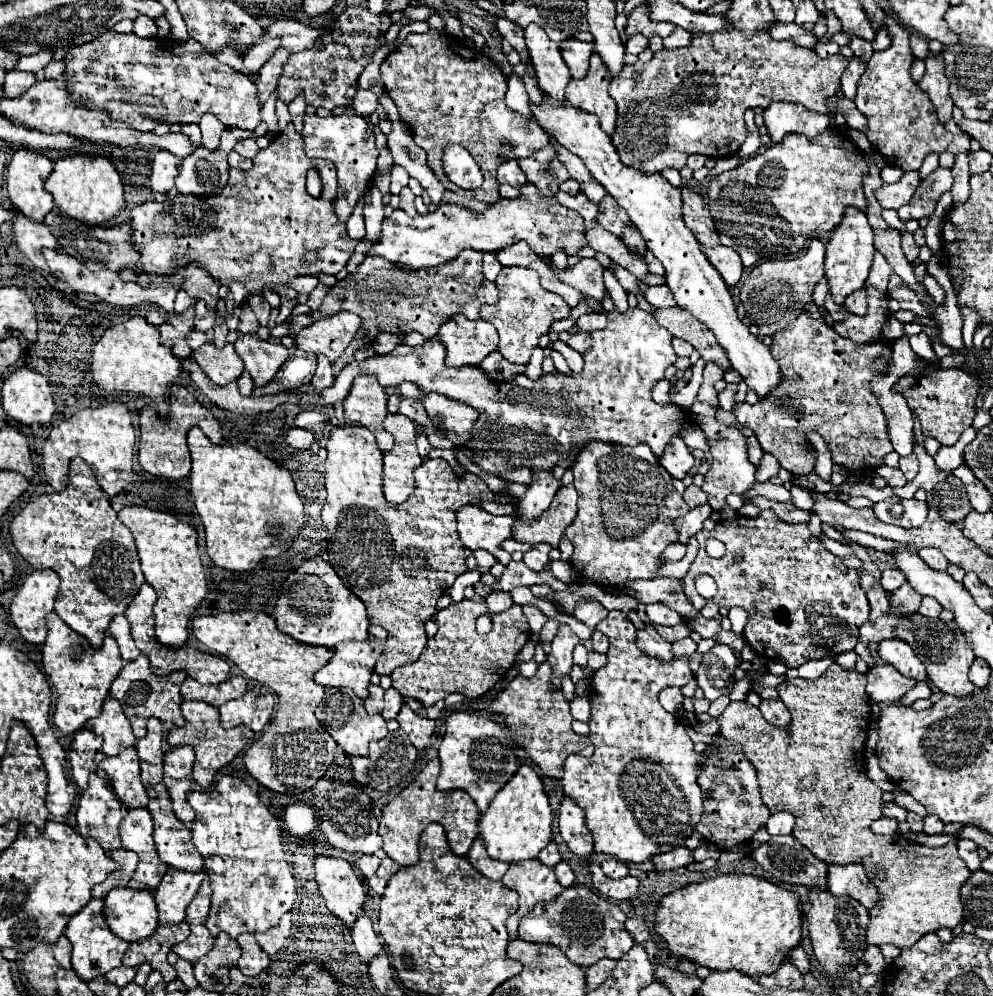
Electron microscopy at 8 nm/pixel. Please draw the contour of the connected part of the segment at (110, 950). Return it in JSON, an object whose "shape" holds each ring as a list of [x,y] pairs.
{"shape":[[[90,900],[66,926],[66,938],[72,942],[72,968],[82,980],[92,980],[98,974],[106,974],[122,964],[122,956],[128,950],[128,942],[120,940],[108,926],[104,916],[104,900]]]}

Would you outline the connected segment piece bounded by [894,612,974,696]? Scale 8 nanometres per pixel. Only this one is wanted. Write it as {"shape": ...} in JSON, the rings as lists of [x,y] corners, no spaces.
{"shape":[[[906,614],[902,622],[898,622],[898,630],[894,632],[896,638],[910,644],[916,652],[920,662],[926,666],[928,680],[942,690],[944,694],[952,696],[968,696],[974,690],[974,684],[968,680],[968,670],[974,660],[974,652],[968,648],[962,632],[954,622],[944,622],[940,618],[922,618],[922,614]]]}

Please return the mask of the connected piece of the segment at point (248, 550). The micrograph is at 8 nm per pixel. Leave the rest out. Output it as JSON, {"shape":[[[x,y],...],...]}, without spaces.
{"shape":[[[194,426],[188,432],[192,459],[190,488],[206,528],[208,556],[226,570],[252,570],[260,560],[280,556],[298,538],[304,522],[304,498],[296,492],[292,474],[248,444],[212,444]]]}

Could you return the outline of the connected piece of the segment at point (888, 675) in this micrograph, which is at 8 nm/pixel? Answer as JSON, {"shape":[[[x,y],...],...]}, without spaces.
{"shape":[[[888,664],[872,666],[866,676],[868,676],[866,692],[874,702],[888,702],[888,704],[900,702],[900,698],[916,686],[912,678],[898,674],[898,670],[894,670]]]}

